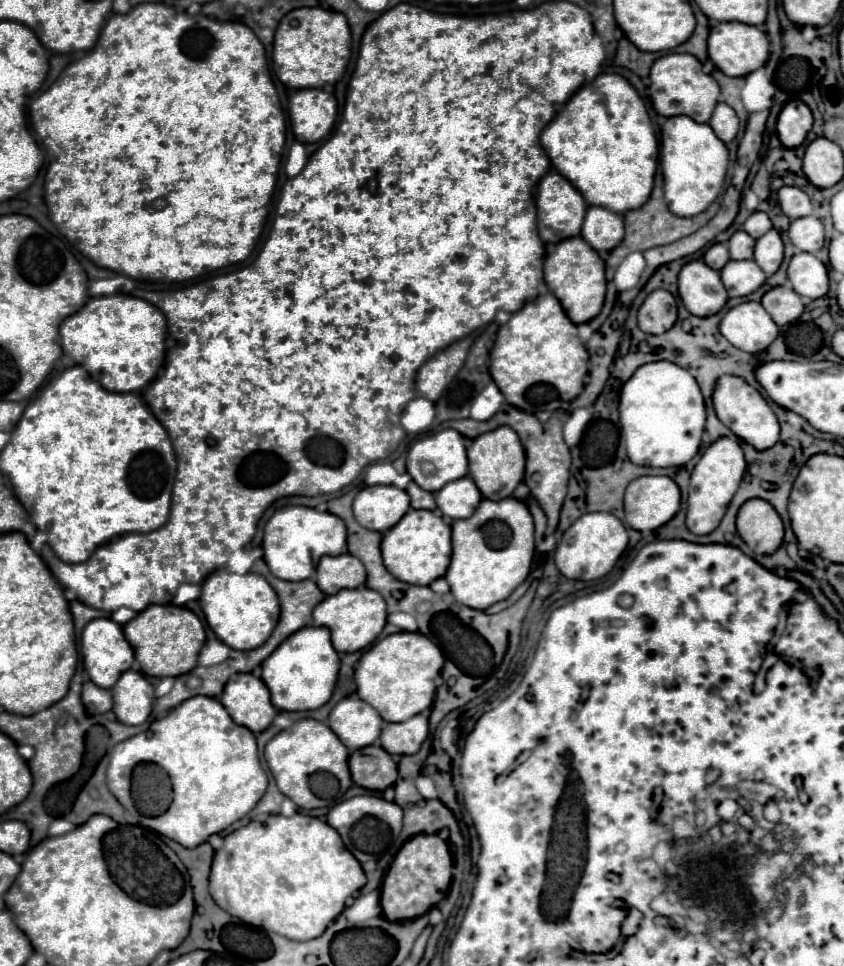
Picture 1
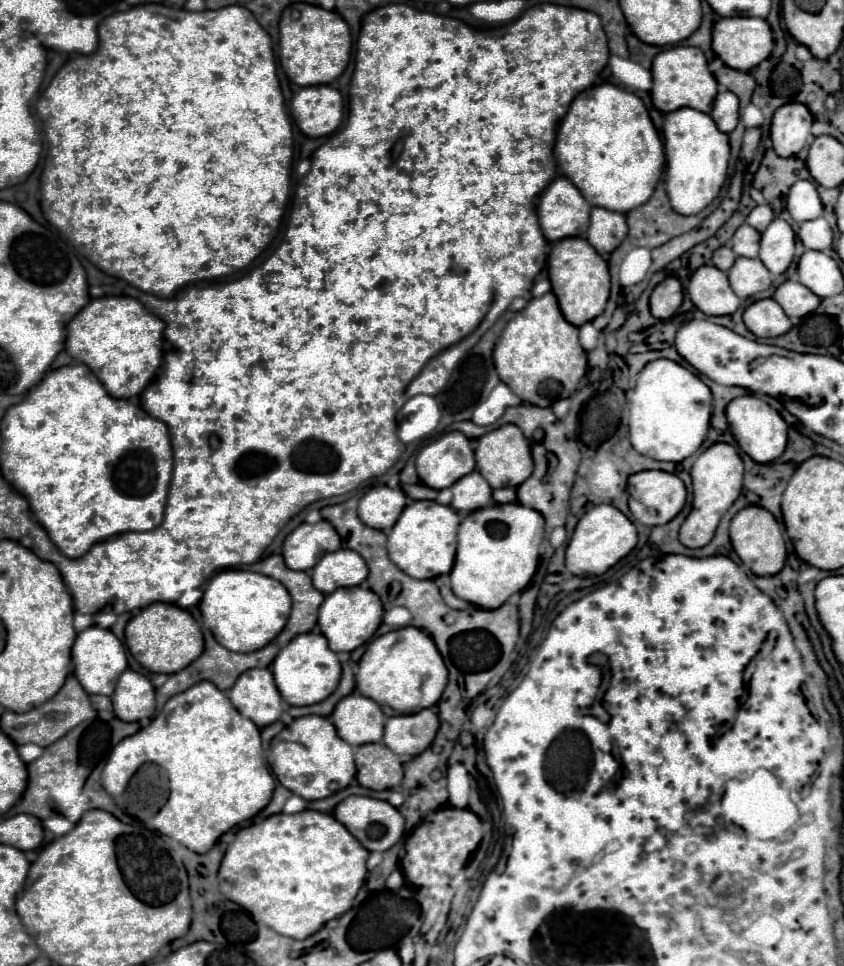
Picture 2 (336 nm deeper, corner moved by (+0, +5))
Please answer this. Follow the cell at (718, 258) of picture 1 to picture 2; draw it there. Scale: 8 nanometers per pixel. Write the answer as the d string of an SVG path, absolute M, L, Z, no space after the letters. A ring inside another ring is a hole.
M723 245L723 247L719 247L719 249L713 253L711 263L713 263L717 269L721 269L721 271L729 271L731 265L735 263L735 259L737 259L737 255L733 253L733 249L727 247L727 245Z

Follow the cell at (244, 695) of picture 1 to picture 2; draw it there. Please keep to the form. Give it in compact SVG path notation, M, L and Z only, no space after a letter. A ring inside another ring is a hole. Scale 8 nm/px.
M269 669L245 671L227 691L227 697L233 707L241 715L249 717L257 727L275 723L283 711L283 701Z

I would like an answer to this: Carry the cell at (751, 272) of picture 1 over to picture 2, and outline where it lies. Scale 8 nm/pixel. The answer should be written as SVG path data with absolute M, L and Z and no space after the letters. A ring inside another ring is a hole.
M739 257L733 269L727 271L727 277L729 277L731 289L741 299L747 299L759 291L765 291L773 279L773 275L765 269L765 265L759 259L747 259L747 257Z

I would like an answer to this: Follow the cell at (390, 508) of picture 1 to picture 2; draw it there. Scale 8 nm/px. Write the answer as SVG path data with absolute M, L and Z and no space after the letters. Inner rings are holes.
M377 485L369 489L359 501L359 517L373 529L389 529L399 519L407 505L407 495L401 489Z

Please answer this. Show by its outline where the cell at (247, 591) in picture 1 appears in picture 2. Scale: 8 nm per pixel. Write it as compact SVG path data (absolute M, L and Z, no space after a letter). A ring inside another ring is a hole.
M225 569L211 577L201 599L203 621L217 643L237 653L251 653L273 641L285 627L289 611L291 597L277 579L245 569Z

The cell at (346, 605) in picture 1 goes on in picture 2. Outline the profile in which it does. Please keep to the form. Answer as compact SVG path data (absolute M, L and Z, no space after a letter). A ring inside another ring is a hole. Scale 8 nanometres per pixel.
M357 585L337 589L331 595L327 595L319 607L317 625L321 633L327 637L329 647L335 653L339 653L339 651L353 651L363 643L367 643L381 625L381 617L383 617L383 603L377 597L377 593L373 593L367 585Z

